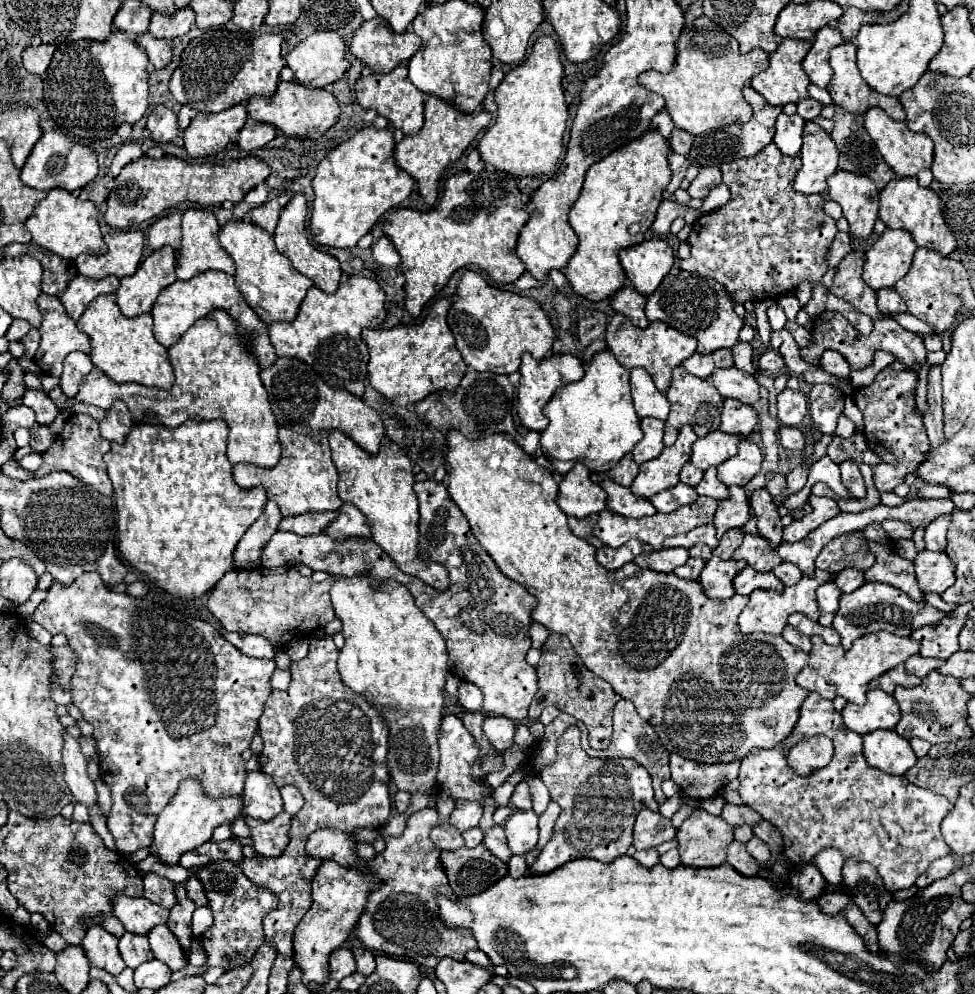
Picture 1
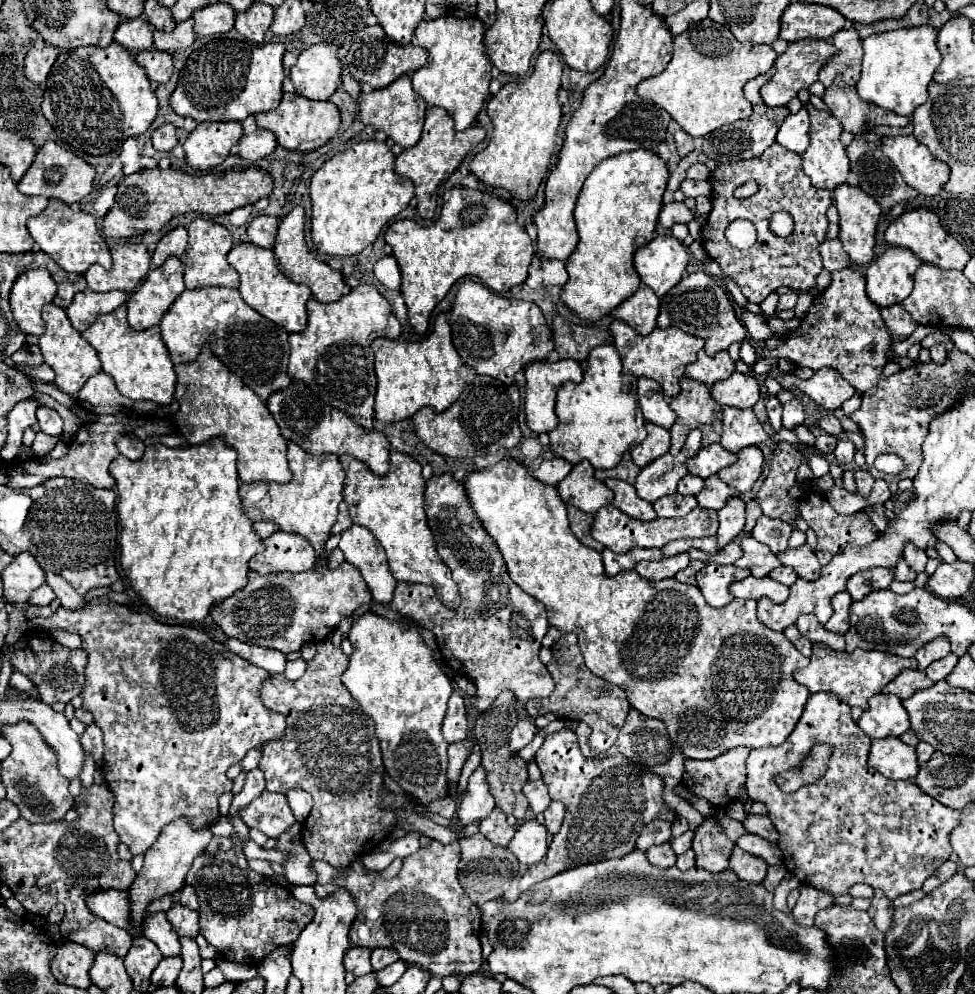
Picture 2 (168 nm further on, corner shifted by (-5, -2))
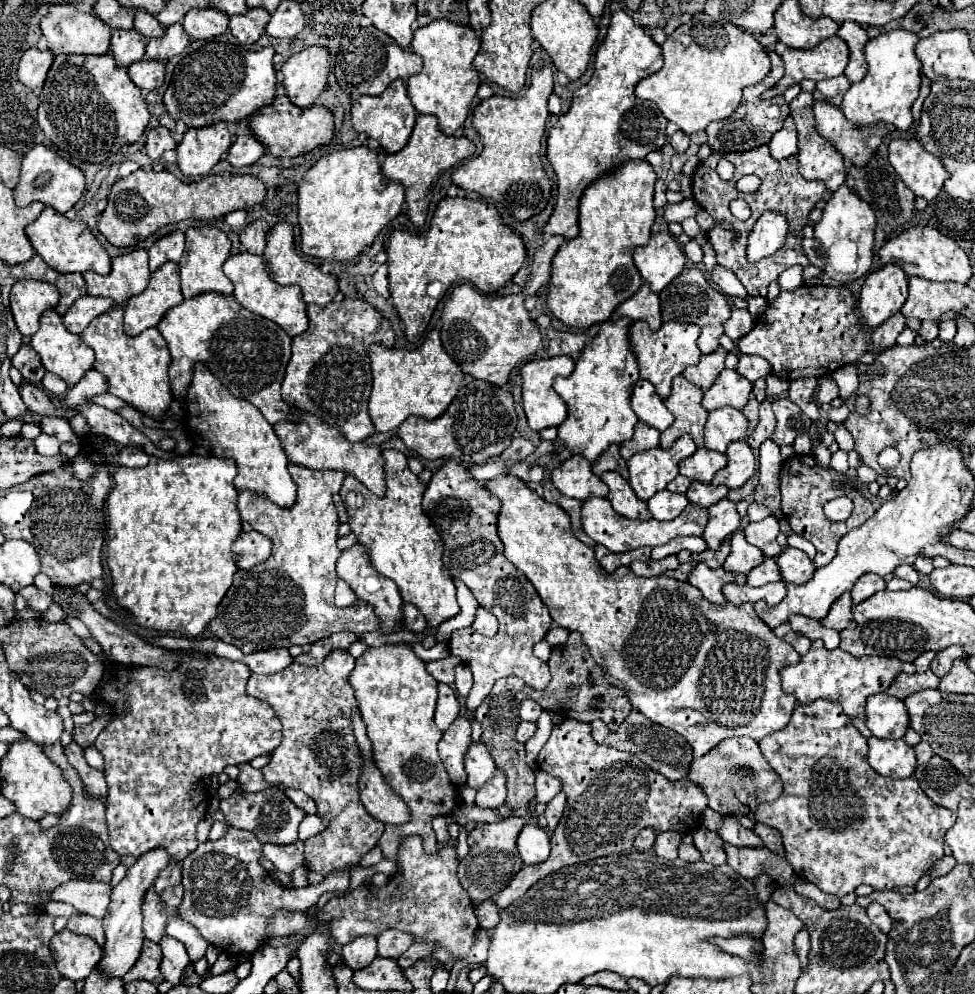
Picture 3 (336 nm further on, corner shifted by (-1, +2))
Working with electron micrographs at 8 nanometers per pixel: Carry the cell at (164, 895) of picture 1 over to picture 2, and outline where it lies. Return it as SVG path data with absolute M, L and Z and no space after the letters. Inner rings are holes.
M174 904L168 910L168 920L174 926L176 934L182 938L196 938L198 936L198 914L182 904Z

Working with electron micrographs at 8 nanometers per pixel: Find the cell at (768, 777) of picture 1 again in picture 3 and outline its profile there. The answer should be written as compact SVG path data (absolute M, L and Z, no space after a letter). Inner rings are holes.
M820 698L810 704L798 704L786 728L758 744L768 764L782 778L784 794L774 802L758 804L756 820L782 834L786 860L802 880L838 898L854 892L860 884L868 884L874 890L916 886L926 870L944 856L944 834L954 826L956 812L936 806L912 776L896 780L874 772L866 760L868 740L850 724L838 702Z

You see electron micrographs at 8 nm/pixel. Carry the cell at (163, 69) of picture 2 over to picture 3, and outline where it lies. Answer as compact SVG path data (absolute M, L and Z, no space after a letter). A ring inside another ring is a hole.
M142 58L134 64L130 64L126 70L128 70L128 76L132 78L132 82L142 90L154 90L154 88L162 86L162 82L164 82L164 62L162 60Z

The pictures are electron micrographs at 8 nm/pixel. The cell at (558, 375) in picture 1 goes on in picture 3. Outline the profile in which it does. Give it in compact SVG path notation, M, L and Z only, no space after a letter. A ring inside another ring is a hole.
M556 356L556 358L544 358L544 360L532 360L526 362L520 370L522 376L522 408L528 418L528 426L532 430L542 430L548 426L560 426L566 420L566 404L562 398L554 392L552 382L556 376L570 376L574 372L574 362L570 356Z

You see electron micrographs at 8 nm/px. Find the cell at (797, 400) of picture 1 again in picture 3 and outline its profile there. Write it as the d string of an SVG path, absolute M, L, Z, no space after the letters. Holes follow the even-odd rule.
M776 398L772 402L772 410L776 414L776 430L772 434L772 440L782 444L792 444L798 434L808 434L812 420L790 400L790 398Z

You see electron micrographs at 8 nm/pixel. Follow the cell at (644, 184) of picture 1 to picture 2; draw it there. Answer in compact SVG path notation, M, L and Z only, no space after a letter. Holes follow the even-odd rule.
M650 150L610 156L586 178L574 210L580 242L566 260L570 278L560 294L562 304L582 320L596 322L604 318L640 288L640 276L634 270L634 252L654 238L666 182L666 162Z

